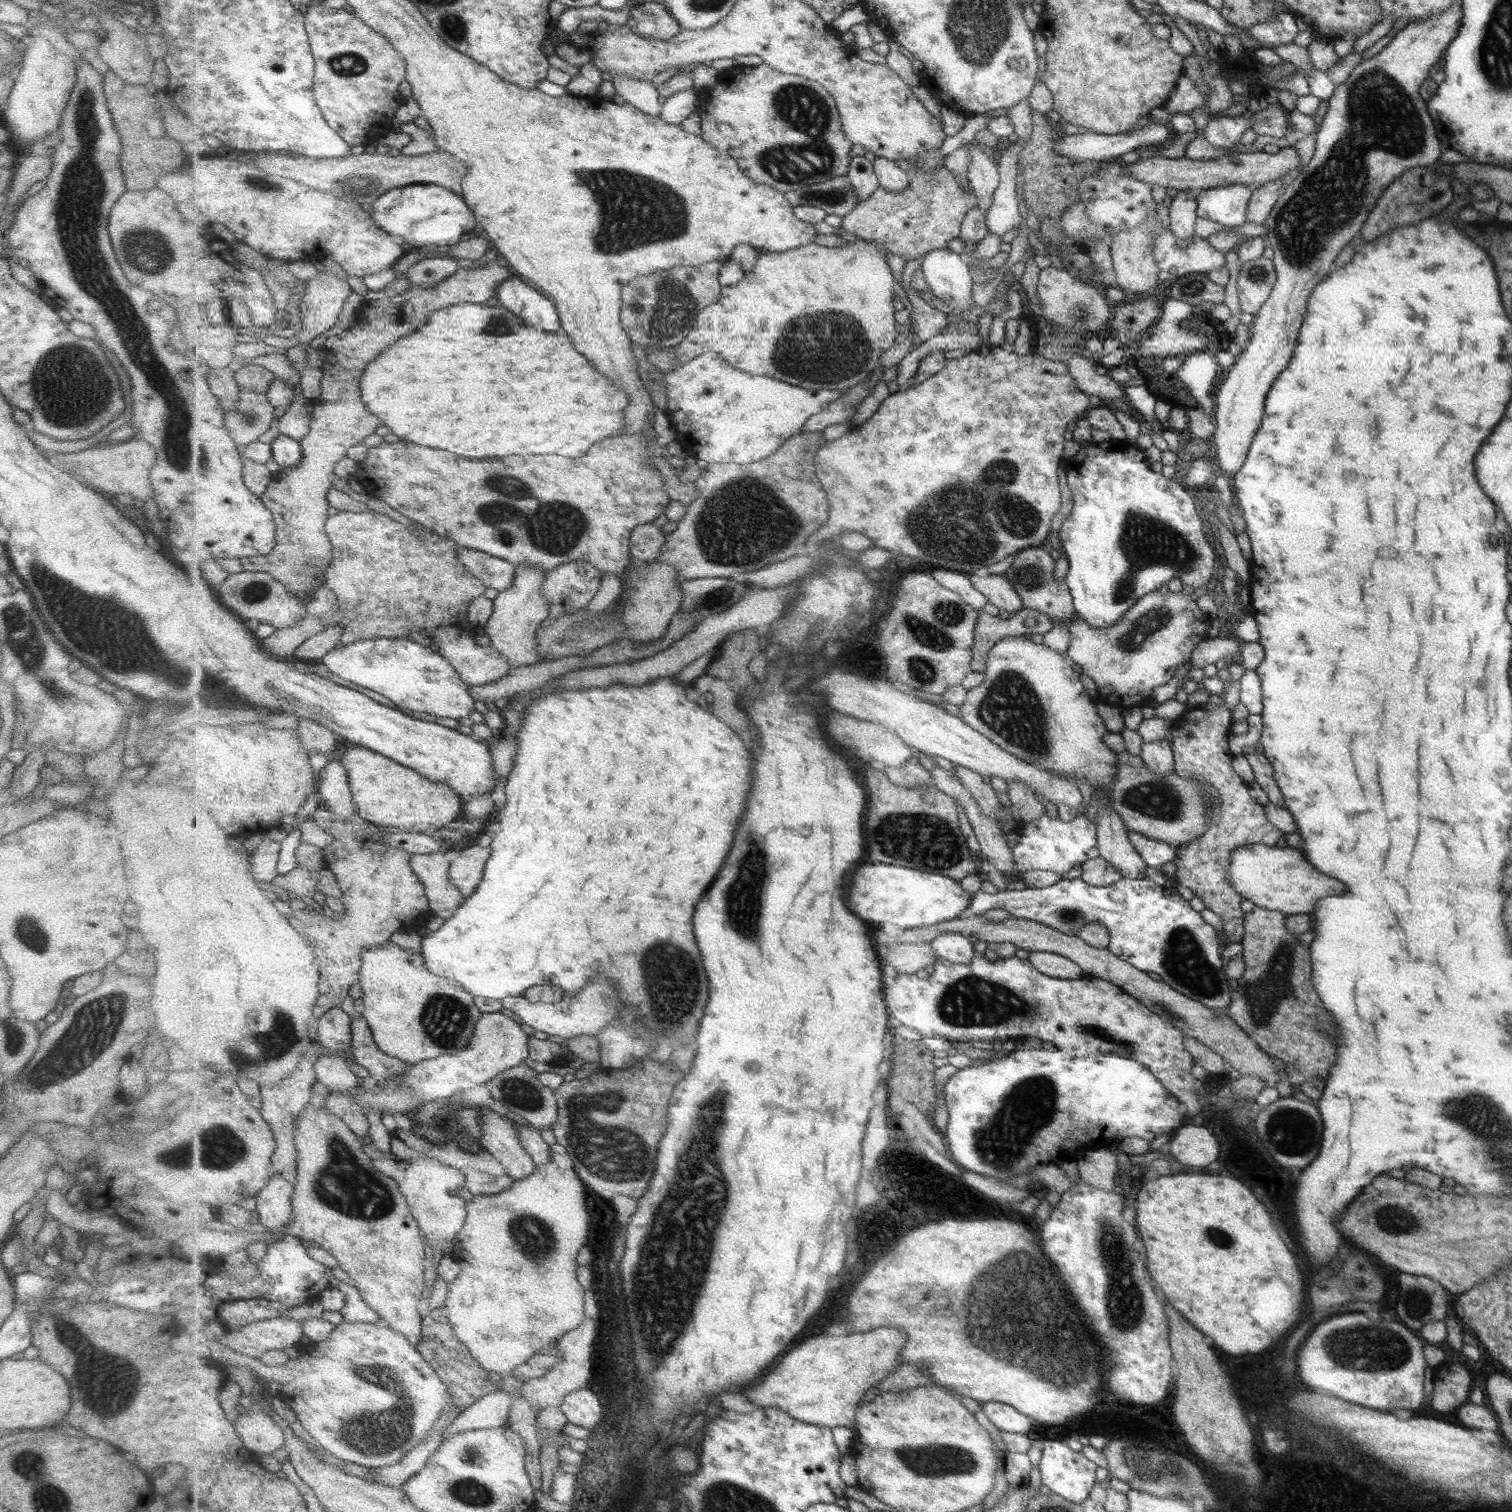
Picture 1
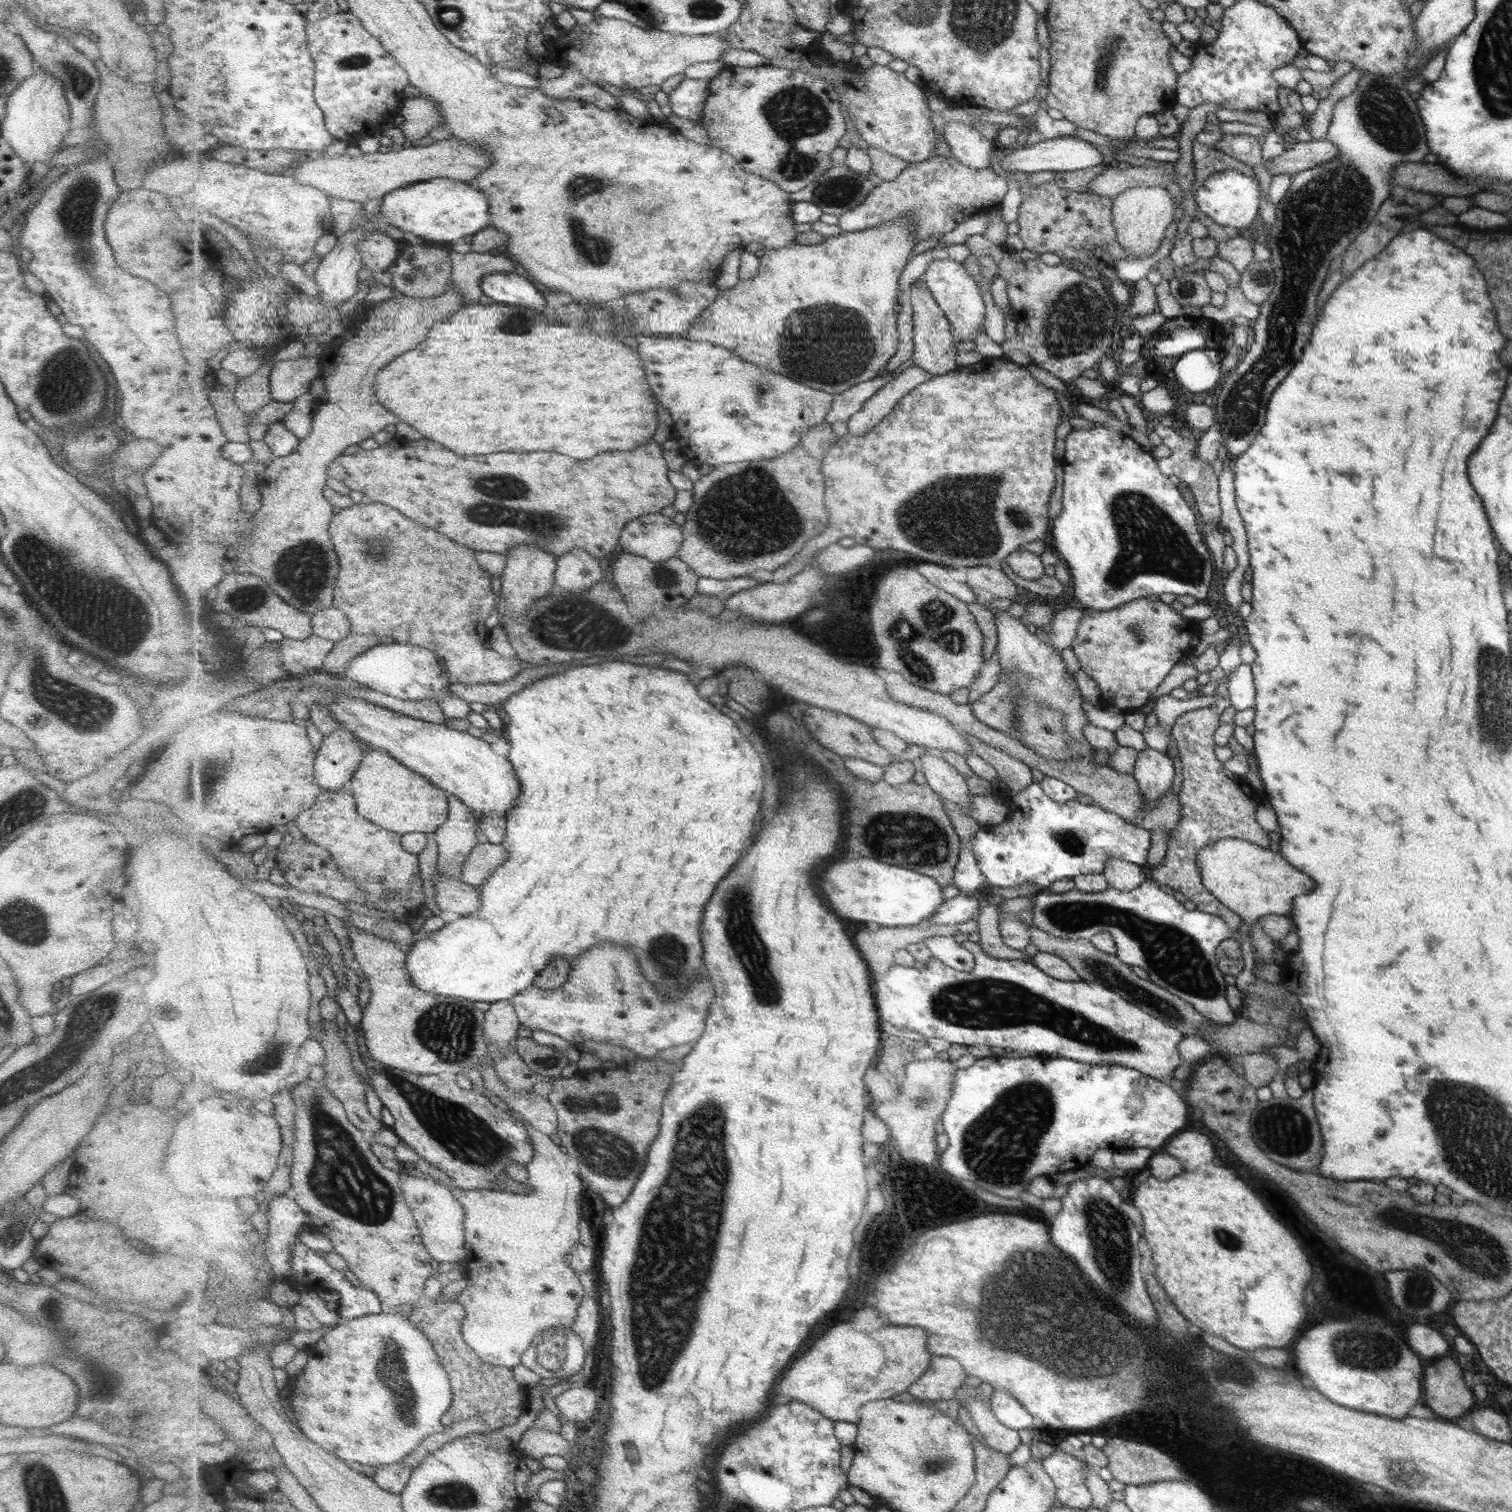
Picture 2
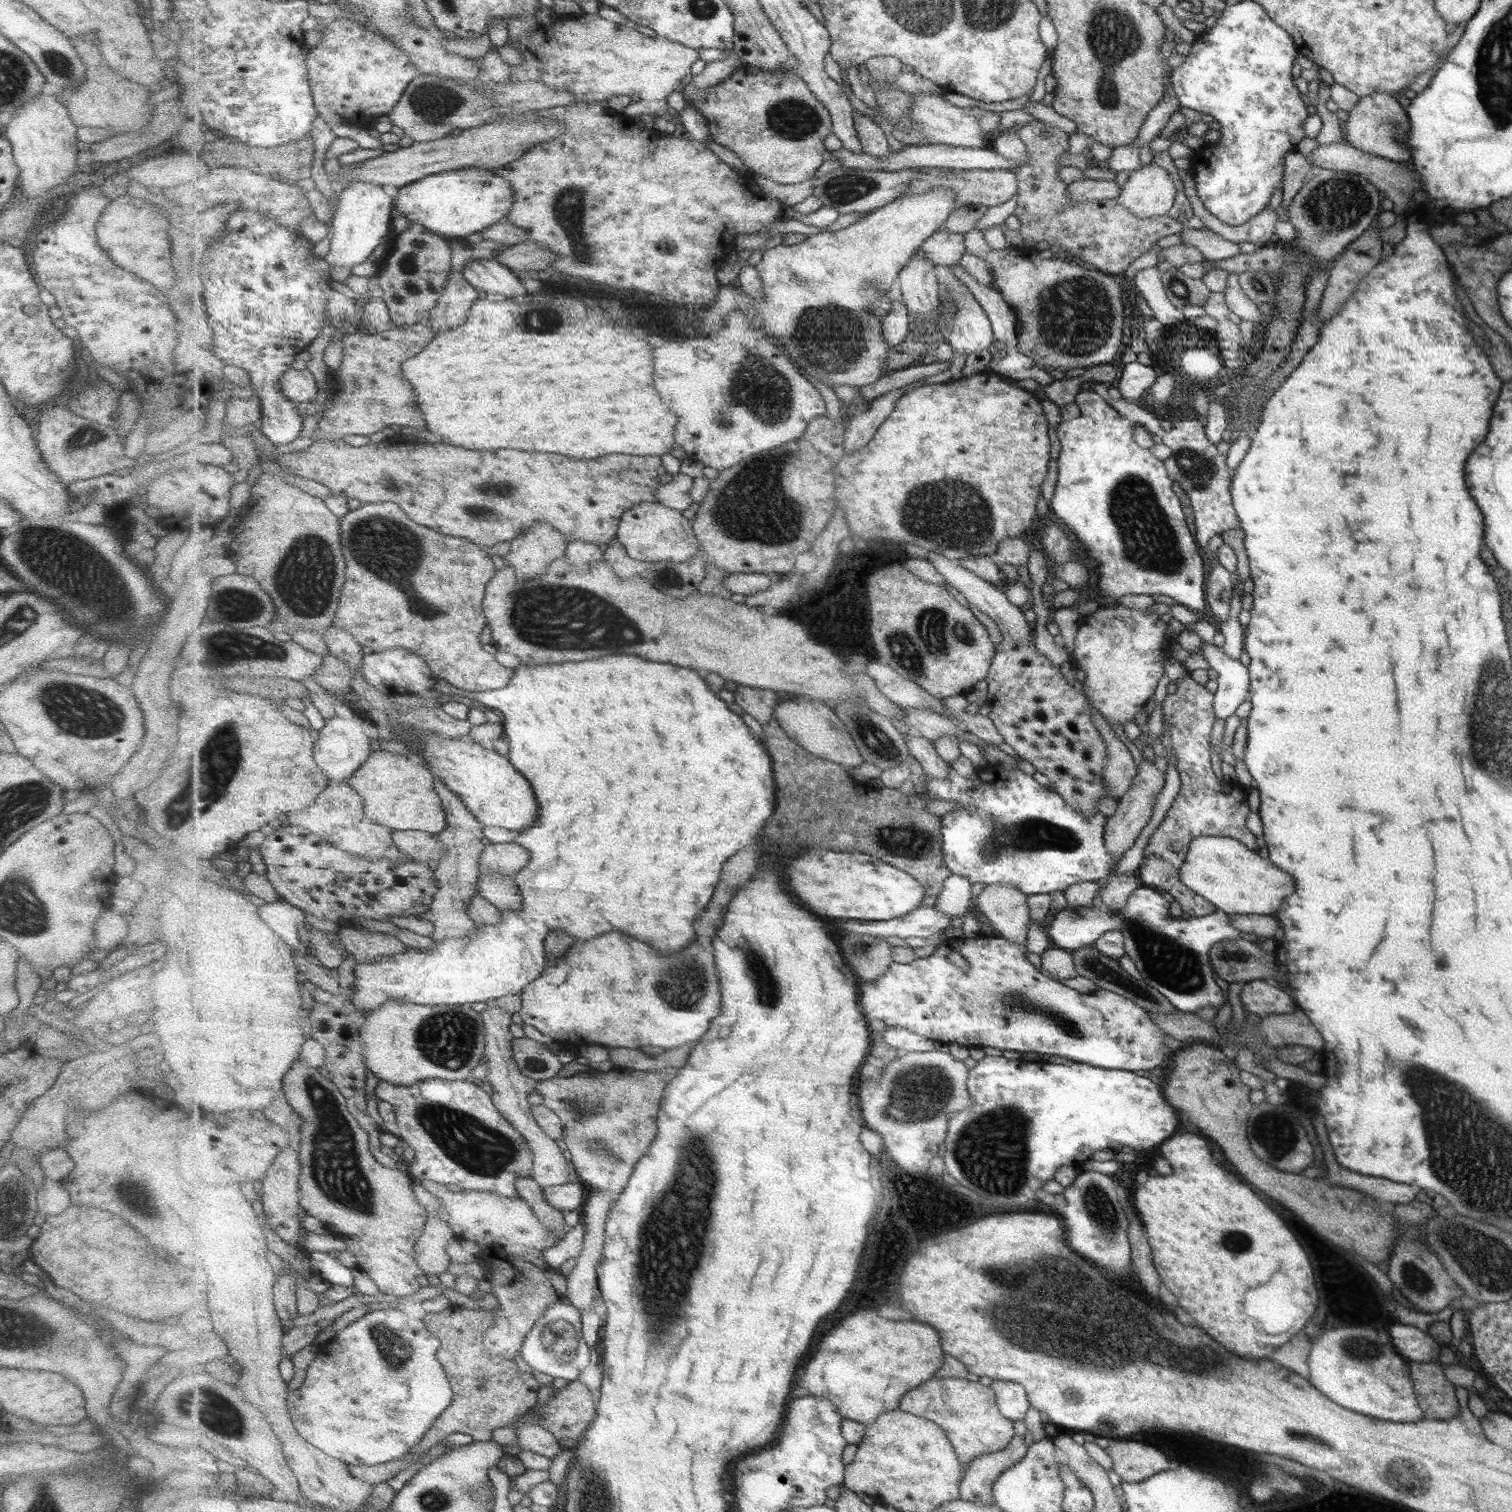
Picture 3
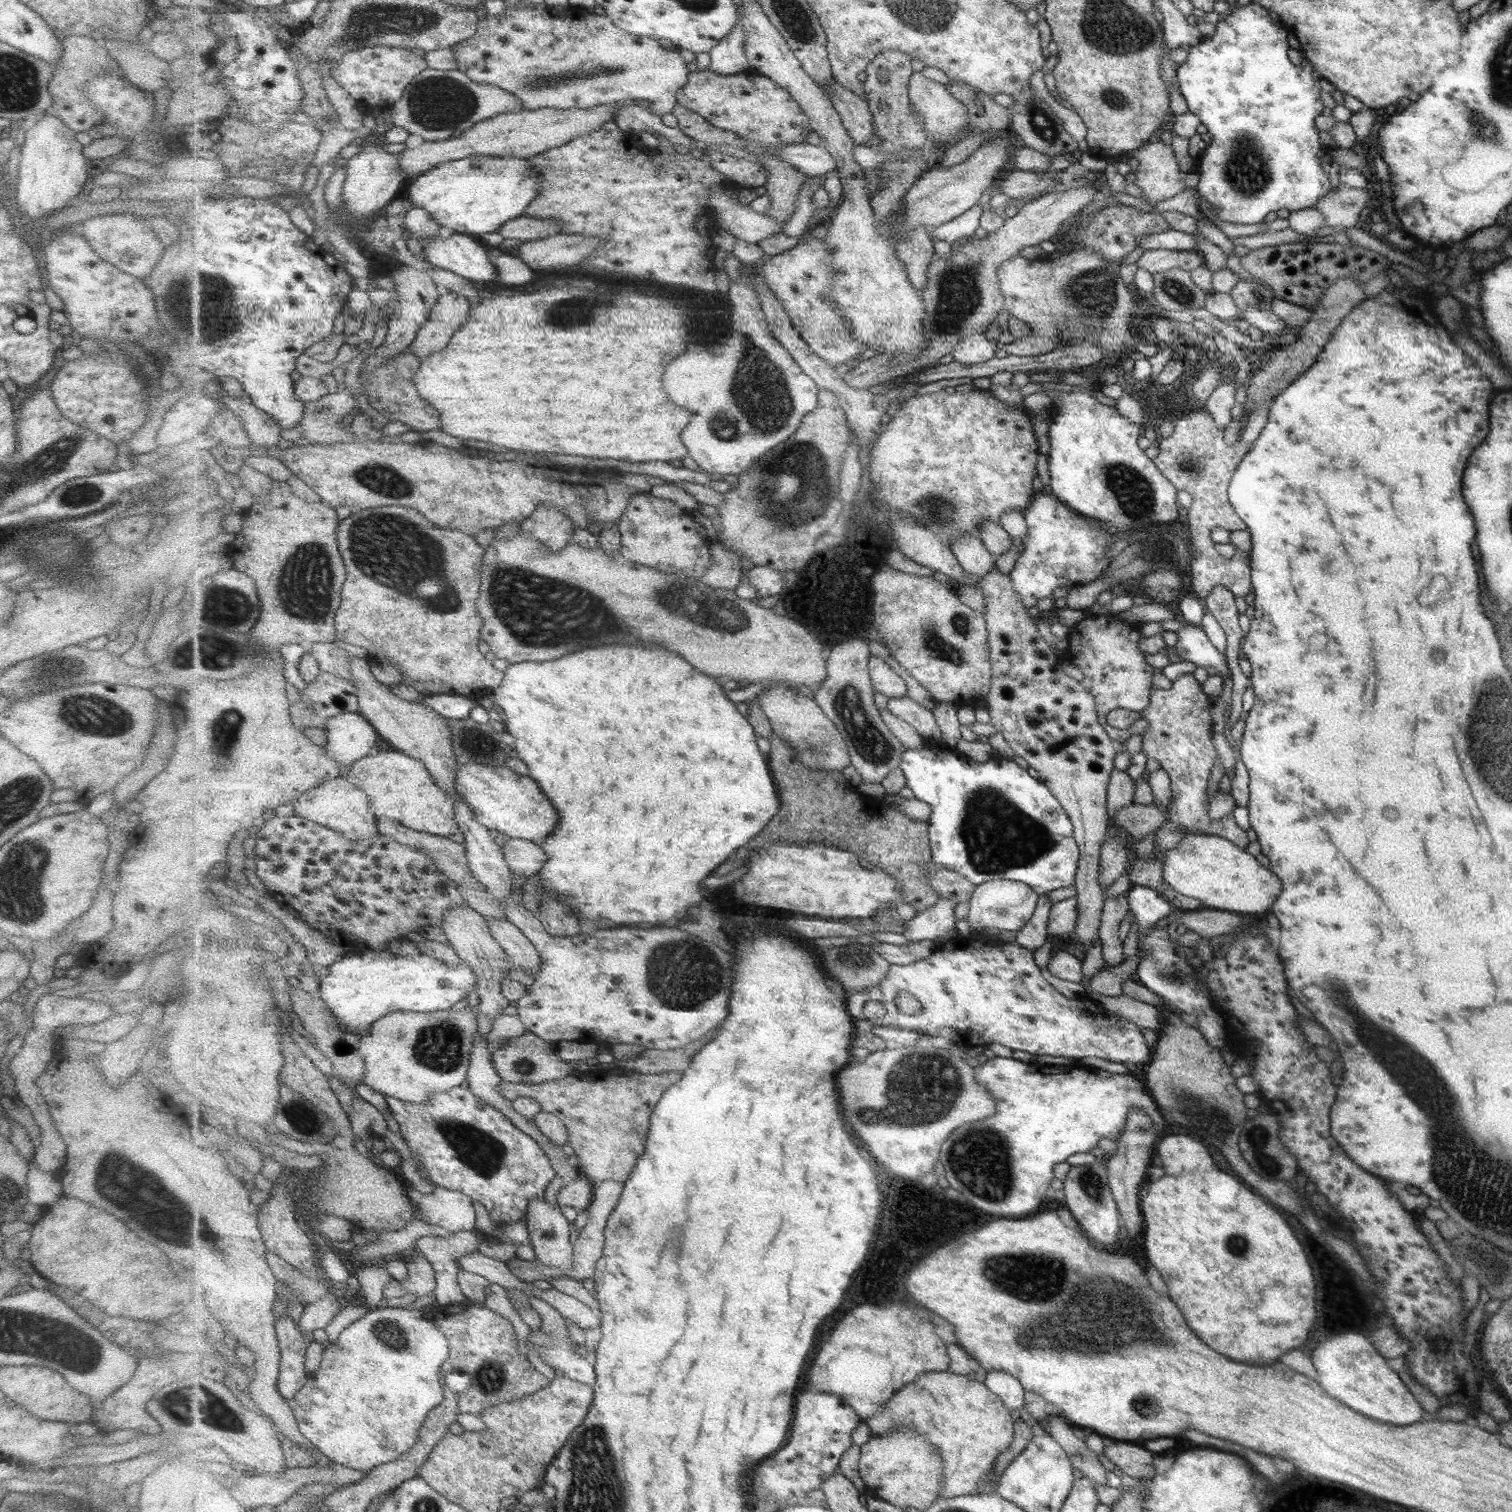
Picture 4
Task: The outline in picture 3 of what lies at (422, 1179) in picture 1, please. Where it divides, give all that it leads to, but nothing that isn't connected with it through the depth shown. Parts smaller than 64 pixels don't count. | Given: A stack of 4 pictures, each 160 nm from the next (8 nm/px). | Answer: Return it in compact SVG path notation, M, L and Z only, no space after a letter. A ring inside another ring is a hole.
M416 1182L413 1192L417 1195L422 1205L428 1210L428 1221L425 1232L418 1238L417 1259L418 1265L427 1276L441 1276L447 1272L451 1257L447 1254L446 1246L451 1239L455 1239L455 1233L446 1223L446 1210L430 1190L427 1190L420 1182Z

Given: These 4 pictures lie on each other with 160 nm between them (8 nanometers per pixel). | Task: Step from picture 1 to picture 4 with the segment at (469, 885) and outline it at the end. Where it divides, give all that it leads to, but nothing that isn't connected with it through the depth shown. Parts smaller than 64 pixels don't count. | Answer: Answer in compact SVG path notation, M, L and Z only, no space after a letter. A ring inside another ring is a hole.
M521 838L507 840L502 852L512 872L525 878L539 875L549 861L541 846Z

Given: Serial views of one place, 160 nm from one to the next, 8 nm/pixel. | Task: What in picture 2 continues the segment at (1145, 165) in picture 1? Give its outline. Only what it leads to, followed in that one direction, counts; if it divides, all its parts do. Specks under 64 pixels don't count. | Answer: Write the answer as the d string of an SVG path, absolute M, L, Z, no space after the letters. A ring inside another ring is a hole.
M1326 139L1311 140L1296 143L1291 149L1285 149L1279 156L1264 160L1263 164L1271 177L1276 174L1289 175L1329 162L1336 157L1336 154L1338 148ZM1172 165L1168 167L1130 166L1127 169L1107 168L1093 177L1088 192L1113 198L1120 192L1136 186L1149 185L1165 187L1167 181L1174 182Z

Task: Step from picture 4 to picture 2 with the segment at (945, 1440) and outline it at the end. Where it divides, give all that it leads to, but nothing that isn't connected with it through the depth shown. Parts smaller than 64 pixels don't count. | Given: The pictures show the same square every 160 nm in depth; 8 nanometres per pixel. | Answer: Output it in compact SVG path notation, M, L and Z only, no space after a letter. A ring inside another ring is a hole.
M963 1385L959 1387L956 1390L956 1399L960 1406L968 1410L972 1422L989 1449L1007 1455L1018 1449L1021 1443L1017 1431L1003 1426L995 1418L992 1402L990 1400L985 1402L980 1397L976 1386Z

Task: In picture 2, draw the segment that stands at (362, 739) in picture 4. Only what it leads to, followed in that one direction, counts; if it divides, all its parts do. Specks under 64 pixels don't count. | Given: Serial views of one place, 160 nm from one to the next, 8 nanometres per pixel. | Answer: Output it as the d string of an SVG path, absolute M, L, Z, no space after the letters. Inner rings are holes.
M343 726L324 737L315 761L318 783L327 791L348 787L368 749L352 730Z

